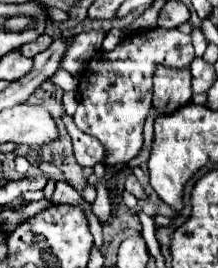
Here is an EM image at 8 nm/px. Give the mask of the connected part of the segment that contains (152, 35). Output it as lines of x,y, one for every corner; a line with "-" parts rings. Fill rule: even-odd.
160,26
144,32
134,32
126,36
112,52
100,52
90,60
86,74
78,84
80,104
72,118
82,132
98,138
104,144
106,148
104,164
106,168
114,170
114,176
110,178
112,192
116,190
116,176
144,148
142,128
150,110
152,78
156,66
182,70
190,68
192,60
194,48
190,36
182,34
180,30
166,30

